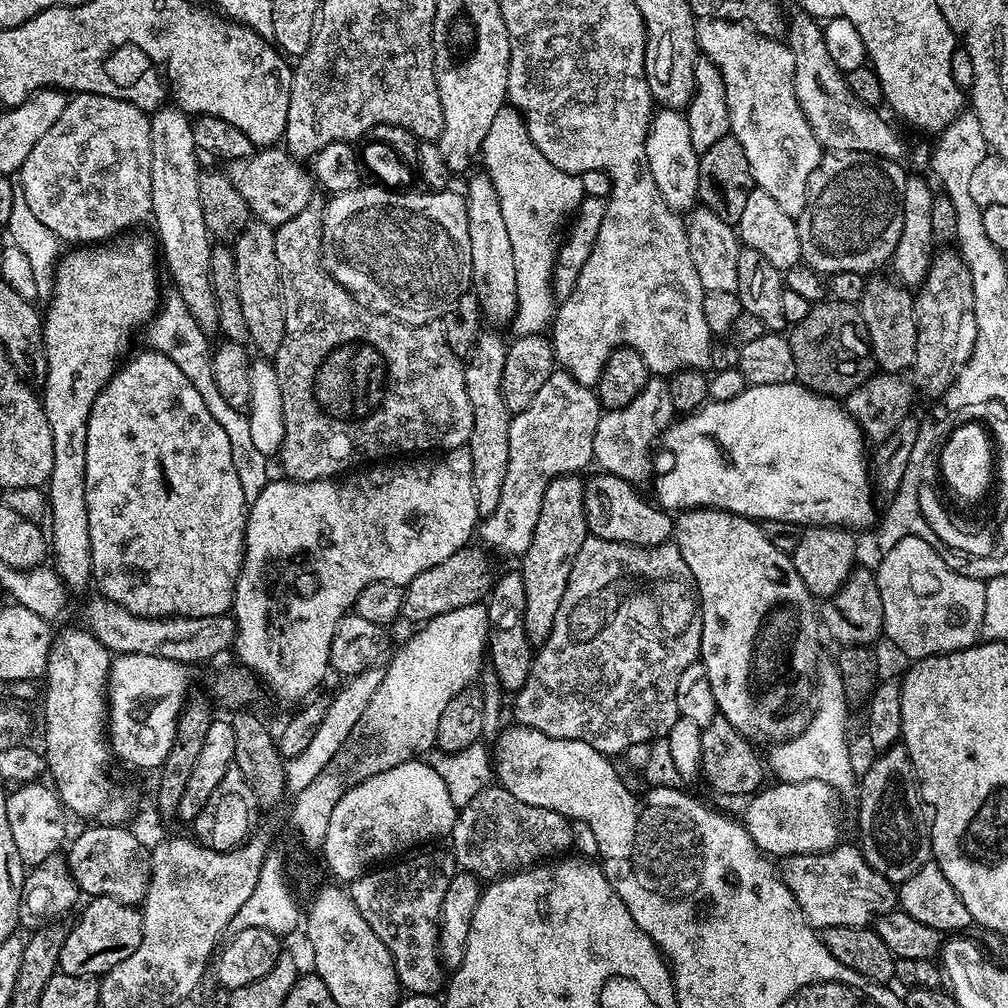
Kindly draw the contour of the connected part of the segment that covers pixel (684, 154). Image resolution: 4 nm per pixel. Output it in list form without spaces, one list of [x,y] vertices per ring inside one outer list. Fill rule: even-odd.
[[[660,108],[653,115],[646,138],[646,158],[650,174],[654,174],[654,182],[658,185],[658,194],[662,194],[666,206],[681,214],[695,209],[698,204],[700,153],[694,150],[694,142],[690,142],[688,117],[683,111]]]

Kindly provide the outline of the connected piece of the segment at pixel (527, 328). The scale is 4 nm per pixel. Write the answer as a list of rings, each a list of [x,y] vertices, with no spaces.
[[[511,106],[498,110],[497,117],[494,118],[483,144],[483,158],[483,171],[493,180],[498,202],[501,203],[503,221],[506,222],[507,233],[510,234],[511,249],[514,250],[514,265],[517,271],[517,308],[510,328],[513,328],[516,336],[535,336],[543,333],[551,325],[558,307],[558,301],[552,291],[552,271],[556,265],[556,253],[559,252],[562,243],[562,233],[570,217],[579,210],[580,203],[584,201],[583,182],[577,173],[558,170],[554,162],[546,162],[542,150],[538,150],[538,146],[534,146],[530,138],[524,117]]]

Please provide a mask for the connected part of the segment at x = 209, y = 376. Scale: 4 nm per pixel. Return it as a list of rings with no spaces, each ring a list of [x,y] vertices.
[[[179,294],[163,297],[156,315],[146,325],[147,332],[147,347],[151,351],[166,354],[166,358],[170,358],[170,362],[174,362],[174,366],[178,366],[178,370],[182,370],[182,374],[190,378],[194,390],[202,394],[202,402],[206,402],[206,410],[214,414],[214,422],[218,422],[218,426],[226,430],[226,438],[230,438],[230,454],[234,458],[234,470],[238,474],[239,484],[242,485],[242,494],[249,502],[256,500],[258,494],[262,494],[262,490],[268,485],[270,460],[262,454],[262,450],[254,447],[247,415],[241,409],[230,406],[226,398],[222,398],[221,381],[218,379],[214,363],[214,348],[208,345],[209,335],[199,328],[194,314],[187,309],[186,302]]]

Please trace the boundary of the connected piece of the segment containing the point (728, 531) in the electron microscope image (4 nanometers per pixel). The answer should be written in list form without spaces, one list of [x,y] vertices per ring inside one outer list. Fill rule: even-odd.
[[[690,508],[681,511],[674,520],[674,543],[678,546],[682,558],[686,558],[686,566],[690,566],[690,574],[694,574],[694,582],[700,592],[700,617],[704,629],[700,639],[699,663],[706,666],[706,678],[710,678],[710,688],[714,690],[714,702],[719,715],[724,716],[730,722],[730,726],[734,726],[734,730],[738,730],[753,742],[768,740],[767,742],[772,744],[780,744],[784,740],[794,738],[808,725],[808,717],[814,711],[814,677],[817,675],[818,661],[821,659],[819,656],[822,621],[817,601],[810,594],[810,590],[806,590],[802,578],[798,578],[798,570],[794,570],[791,555],[776,549],[766,539],[766,534],[762,534],[757,521],[717,508]]]

